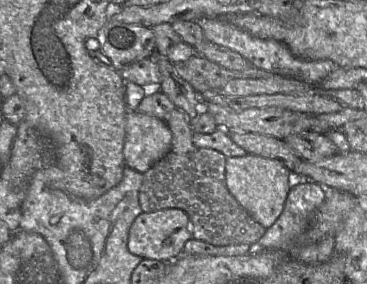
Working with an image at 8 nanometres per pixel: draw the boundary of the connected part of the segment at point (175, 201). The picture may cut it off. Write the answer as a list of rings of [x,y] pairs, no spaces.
[[[174,109],[164,121],[172,133],[172,144],[170,151],[143,174],[139,190],[142,213],[181,209],[189,216],[192,239],[215,246],[256,244],[266,228],[256,222],[227,189],[227,157],[216,150],[193,145],[191,119],[183,111]]]

